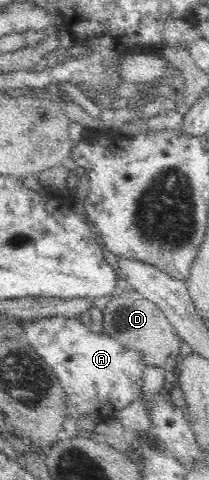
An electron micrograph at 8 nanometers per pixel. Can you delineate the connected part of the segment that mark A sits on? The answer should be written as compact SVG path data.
M54 316L24 324L24 339L54 371L66 399L66 416L92 415L106 407L106 417L128 407L142 392L142 377L147 365L140 352L127 348L107 334L93 333L79 317Z

